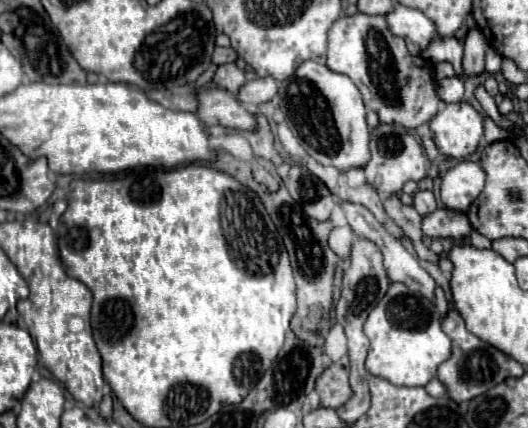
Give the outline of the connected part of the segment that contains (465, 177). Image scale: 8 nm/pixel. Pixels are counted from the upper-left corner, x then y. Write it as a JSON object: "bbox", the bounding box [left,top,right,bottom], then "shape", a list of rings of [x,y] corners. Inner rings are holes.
{"bbox":[441,160,485,212],"shape":[[[463,160],[449,168],[441,178],[441,202],[459,212],[467,212],[469,204],[485,186],[485,170],[479,162]]]}

